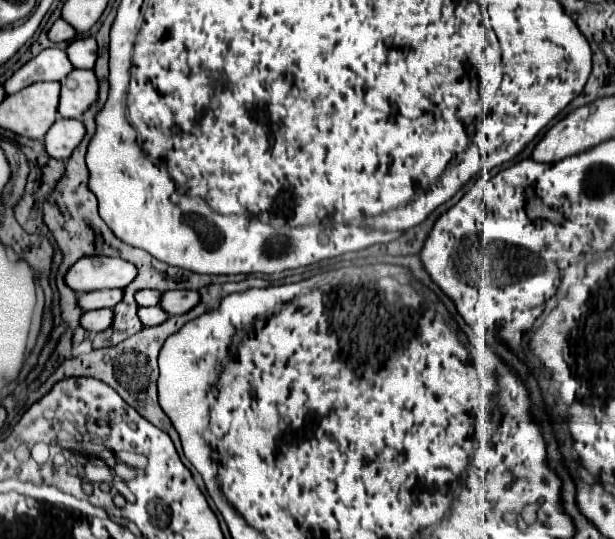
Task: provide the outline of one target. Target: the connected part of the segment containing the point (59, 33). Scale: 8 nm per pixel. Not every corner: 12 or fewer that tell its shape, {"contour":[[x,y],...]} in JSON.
{"contour":[[63,18],[49,30],[51,42],[73,40],[77,32]]}

